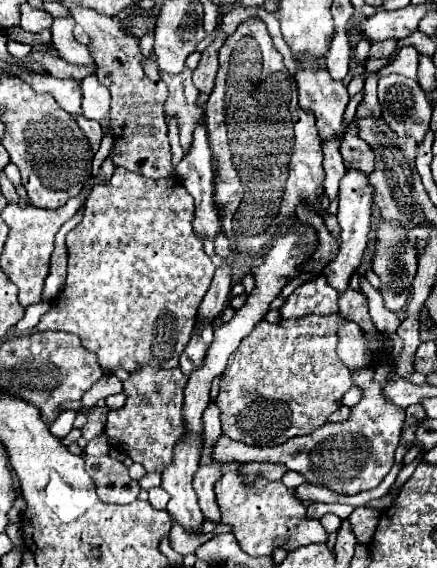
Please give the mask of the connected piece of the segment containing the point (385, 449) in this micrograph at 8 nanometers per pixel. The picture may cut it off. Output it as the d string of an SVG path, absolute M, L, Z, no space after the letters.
M374 370L356 372L354 384L364 390L362 400L352 408L352 414L346 422L340 424L324 424L320 430L290 438L284 444L278 446L248 446L240 440L232 440L228 436L220 436L212 446L212 458L214 462L274 462L284 464L288 470L294 470L306 478L308 484L334 488L340 494L358 494L364 490L376 488L384 476L390 472L394 464L394 452L400 444L398 434L402 434L404 424L404 410L398 406L392 406L390 402L384 402L384 396L380 396L382 384L376 384L372 380Z

